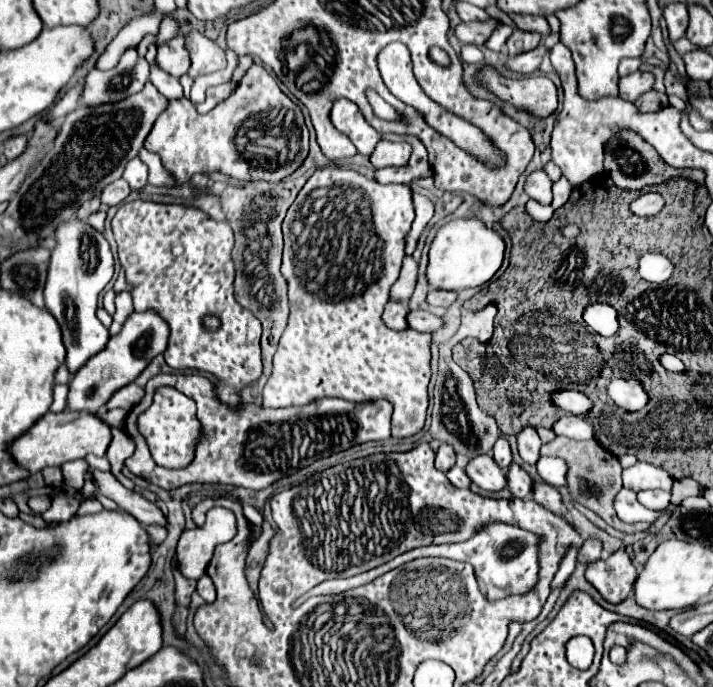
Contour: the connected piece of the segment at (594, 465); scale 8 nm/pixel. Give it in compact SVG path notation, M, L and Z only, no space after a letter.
M558 436L556 440L544 444L542 450L540 450L540 454L542 456L560 456L560 458L564 458L570 464L568 490L570 490L574 502L578 502L578 504L594 510L606 524L610 524L610 526L614 526L614 528L618 528L622 532L632 534L632 532L648 530L648 526L642 524L642 522L636 522L636 524L622 522L616 516L616 512L614 512L614 508L612 508L610 502L602 504L602 486L622 486L622 478L620 478L622 466L618 462L618 458L614 454L610 454L608 450L604 450L594 438L592 440L572 440L572 438L566 438L566 436Z

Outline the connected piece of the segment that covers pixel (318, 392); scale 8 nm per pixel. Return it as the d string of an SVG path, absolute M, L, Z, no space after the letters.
M342 168L316 170L306 184L310 186L310 194L306 198L298 194L282 222L284 254L280 272L288 282L290 320L274 356L272 376L264 386L264 406L302 406L325 397L346 398L350 402L386 398L393 405L392 436L414 436L422 430L428 408L432 338L410 328L392 332L382 326L388 290L398 278L404 258L404 238L414 220L412 190L408 186L382 186L354 170Z

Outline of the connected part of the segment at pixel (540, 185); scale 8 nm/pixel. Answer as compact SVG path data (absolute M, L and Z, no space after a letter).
M536 170L526 176L524 192L540 204L550 204L552 202L552 180L546 176L544 170Z

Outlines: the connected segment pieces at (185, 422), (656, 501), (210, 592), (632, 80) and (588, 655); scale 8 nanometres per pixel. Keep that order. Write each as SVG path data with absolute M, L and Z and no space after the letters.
M160 388L154 396L154 404L138 418L138 430L148 440L148 446L156 464L160 466L172 464L174 468L186 468L188 462L192 462L194 458L201 435L201 424L196 417L196 404L188 396L182 396L172 388Z
M642 490L638 492L638 500L650 510L662 510L670 504L670 494L662 490Z
M207 574L197 581L196 591L208 603L212 603L216 599L216 589Z
M634 72L622 76L618 82L618 96L628 102L634 102L640 94L650 90L652 84L654 84L654 76L650 72Z
M586 636L572 638L572 640L566 644L566 656L568 656L568 662L570 662L574 668L586 670L586 668L590 668L592 658L594 658L594 644L592 644L590 638L586 638Z

